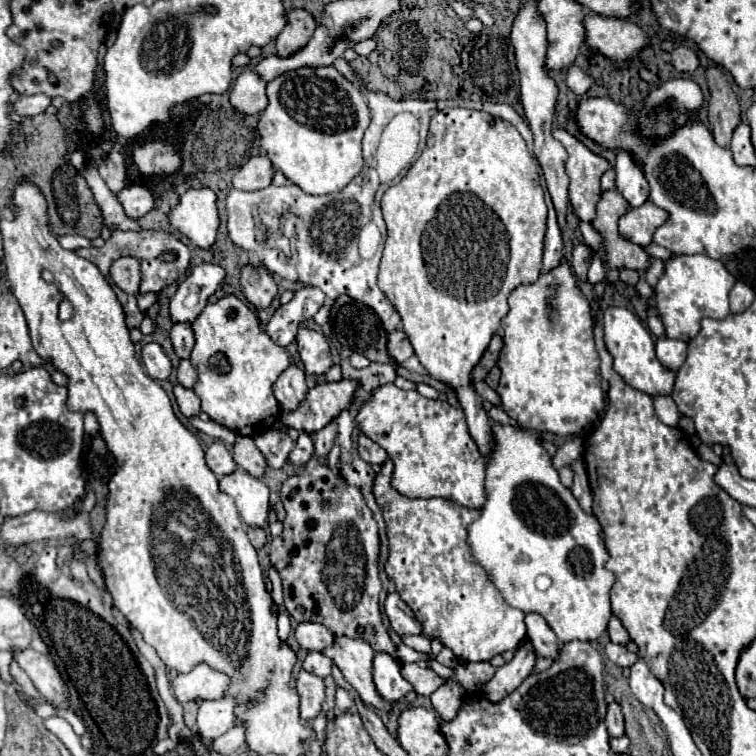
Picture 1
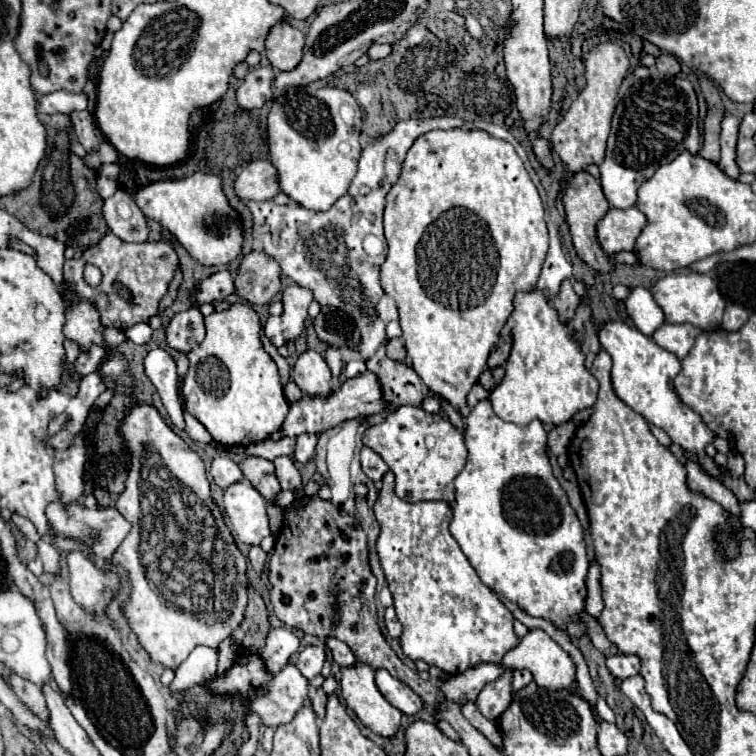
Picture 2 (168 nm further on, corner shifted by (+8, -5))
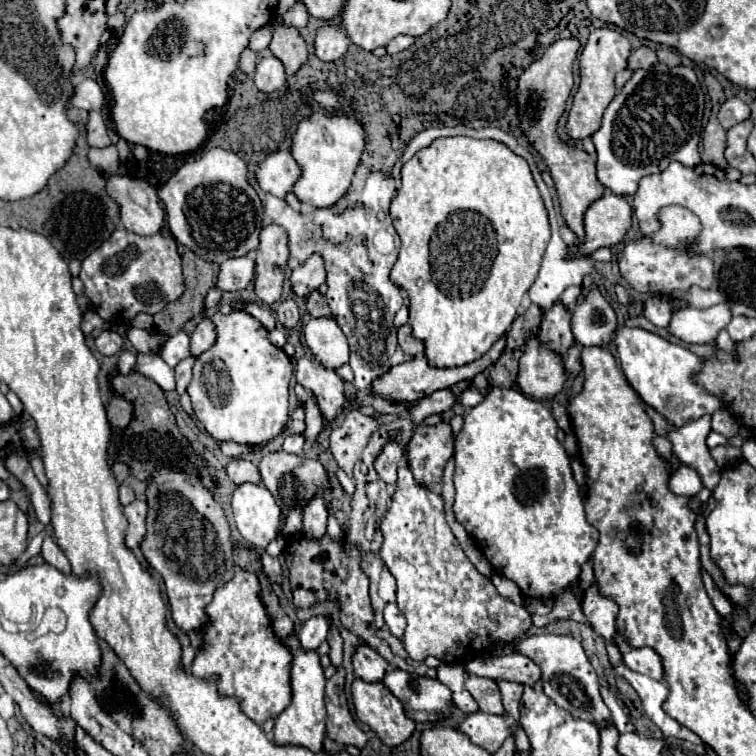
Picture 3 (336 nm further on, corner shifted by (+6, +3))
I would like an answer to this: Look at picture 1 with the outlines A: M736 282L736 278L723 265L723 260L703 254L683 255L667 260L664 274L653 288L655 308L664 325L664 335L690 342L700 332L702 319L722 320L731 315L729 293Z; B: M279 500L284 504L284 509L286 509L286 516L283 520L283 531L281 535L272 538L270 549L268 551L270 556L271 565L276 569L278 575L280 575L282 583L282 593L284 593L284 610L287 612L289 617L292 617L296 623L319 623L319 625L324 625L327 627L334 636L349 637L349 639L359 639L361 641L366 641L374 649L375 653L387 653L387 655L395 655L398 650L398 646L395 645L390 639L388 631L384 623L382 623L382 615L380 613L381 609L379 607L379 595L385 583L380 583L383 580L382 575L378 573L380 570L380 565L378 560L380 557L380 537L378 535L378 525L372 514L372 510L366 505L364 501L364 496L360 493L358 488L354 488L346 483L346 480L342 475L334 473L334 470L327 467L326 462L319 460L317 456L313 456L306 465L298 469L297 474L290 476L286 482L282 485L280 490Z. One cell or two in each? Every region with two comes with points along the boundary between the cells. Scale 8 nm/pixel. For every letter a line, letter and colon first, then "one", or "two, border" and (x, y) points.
A: one
B: one

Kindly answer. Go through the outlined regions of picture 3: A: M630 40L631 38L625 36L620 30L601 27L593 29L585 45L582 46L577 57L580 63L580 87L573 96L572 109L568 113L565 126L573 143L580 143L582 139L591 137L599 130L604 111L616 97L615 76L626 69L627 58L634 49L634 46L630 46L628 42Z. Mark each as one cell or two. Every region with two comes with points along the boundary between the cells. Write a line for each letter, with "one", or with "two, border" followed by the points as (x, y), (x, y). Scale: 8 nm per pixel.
A: one

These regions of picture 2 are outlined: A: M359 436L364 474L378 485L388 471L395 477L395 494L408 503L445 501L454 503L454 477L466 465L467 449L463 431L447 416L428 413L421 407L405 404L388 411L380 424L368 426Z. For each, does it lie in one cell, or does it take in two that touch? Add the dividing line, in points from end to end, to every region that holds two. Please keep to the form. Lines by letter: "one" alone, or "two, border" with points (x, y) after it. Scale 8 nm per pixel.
A: two, border (362, 446), (366, 445), (375, 451), (389, 470)

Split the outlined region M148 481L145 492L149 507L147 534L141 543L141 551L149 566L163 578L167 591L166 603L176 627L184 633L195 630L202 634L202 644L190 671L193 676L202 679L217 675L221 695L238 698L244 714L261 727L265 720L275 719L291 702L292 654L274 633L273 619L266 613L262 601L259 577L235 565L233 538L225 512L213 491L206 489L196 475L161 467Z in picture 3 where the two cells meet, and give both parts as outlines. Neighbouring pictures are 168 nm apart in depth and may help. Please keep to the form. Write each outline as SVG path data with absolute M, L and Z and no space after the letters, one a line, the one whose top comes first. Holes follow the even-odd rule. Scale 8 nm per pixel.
M161 467L148 481L147 534L141 551L149 566L163 578L166 603L176 627L184 633L200 631L214 591L233 575L235 562L229 522L213 491L206 489L196 475Z
M238 565L233 566L232 578L214 591L213 600L206 606L206 617L206 622L199 631L202 634L202 644L190 668L193 676L204 679L217 675L221 695L234 695L238 698L244 714L260 727L268 718L275 719L288 707L292 699L292 688L290 688L292 654L274 633L273 619L266 613L257 574L239 568Z

